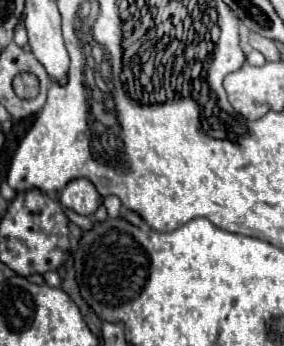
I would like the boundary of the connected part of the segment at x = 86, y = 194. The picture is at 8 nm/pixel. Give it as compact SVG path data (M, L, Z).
M73 179L61 191L61 205L73 209L79 215L93 215L103 203L103 197L89 179Z

